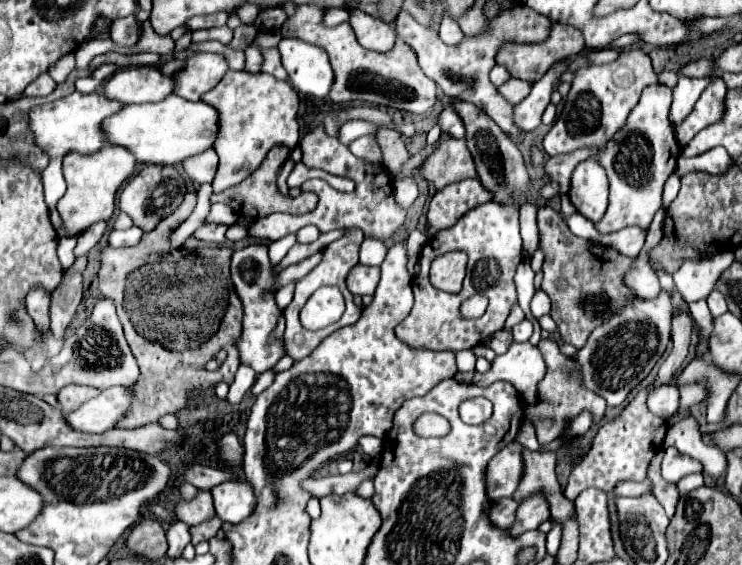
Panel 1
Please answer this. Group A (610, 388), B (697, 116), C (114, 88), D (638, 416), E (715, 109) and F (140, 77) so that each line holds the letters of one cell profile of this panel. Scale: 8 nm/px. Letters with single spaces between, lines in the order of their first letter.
A
B E
C F
D

